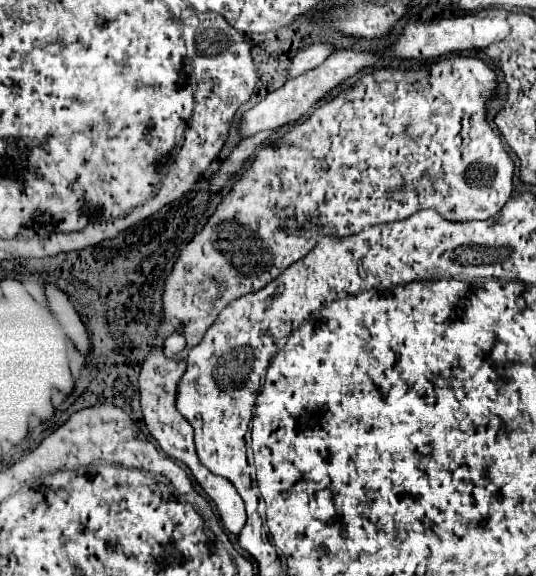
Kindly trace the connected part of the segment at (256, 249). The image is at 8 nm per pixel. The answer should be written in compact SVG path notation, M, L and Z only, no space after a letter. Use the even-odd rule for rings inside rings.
M447 56L421 76L417 72L411 72L409 76L407 72L393 68L377 70L371 76L373 80L365 78L365 98L337 96L317 108L303 124L293 126L287 134L261 148L255 156L255 166L251 164L243 178L233 184L229 196L219 204L207 226L181 250L173 272L165 280L163 324L159 328L155 350L143 362L139 374L143 420L163 452L191 470L197 484L213 500L223 526L233 534L237 534L247 520L243 498L231 482L201 466L193 446L193 428L175 408L177 384L187 368L185 352L175 358L165 358L161 354L163 340L181 324L183 336L187 338L187 350L197 346L227 304L267 286L285 268L309 254L327 234L351 236L367 226L403 220L421 208L435 208L451 222L487 220L505 206L513 192L513 160L505 152L501 138L485 122L485 102L495 88L495 72L483 60ZM383 80L397 82L397 90L391 96L379 92L379 82Z

